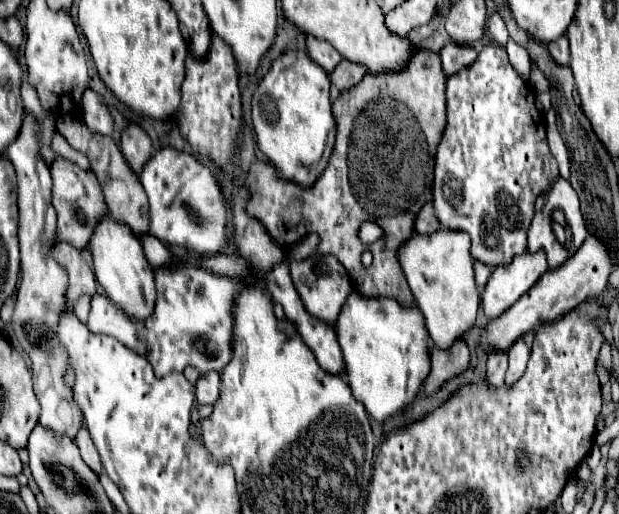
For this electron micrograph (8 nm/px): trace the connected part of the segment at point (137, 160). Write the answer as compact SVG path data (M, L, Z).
M129 125L121 135L121 153L127 159L129 167L135 171L135 175L141 173L143 165L153 155L153 145L147 133L139 125Z

